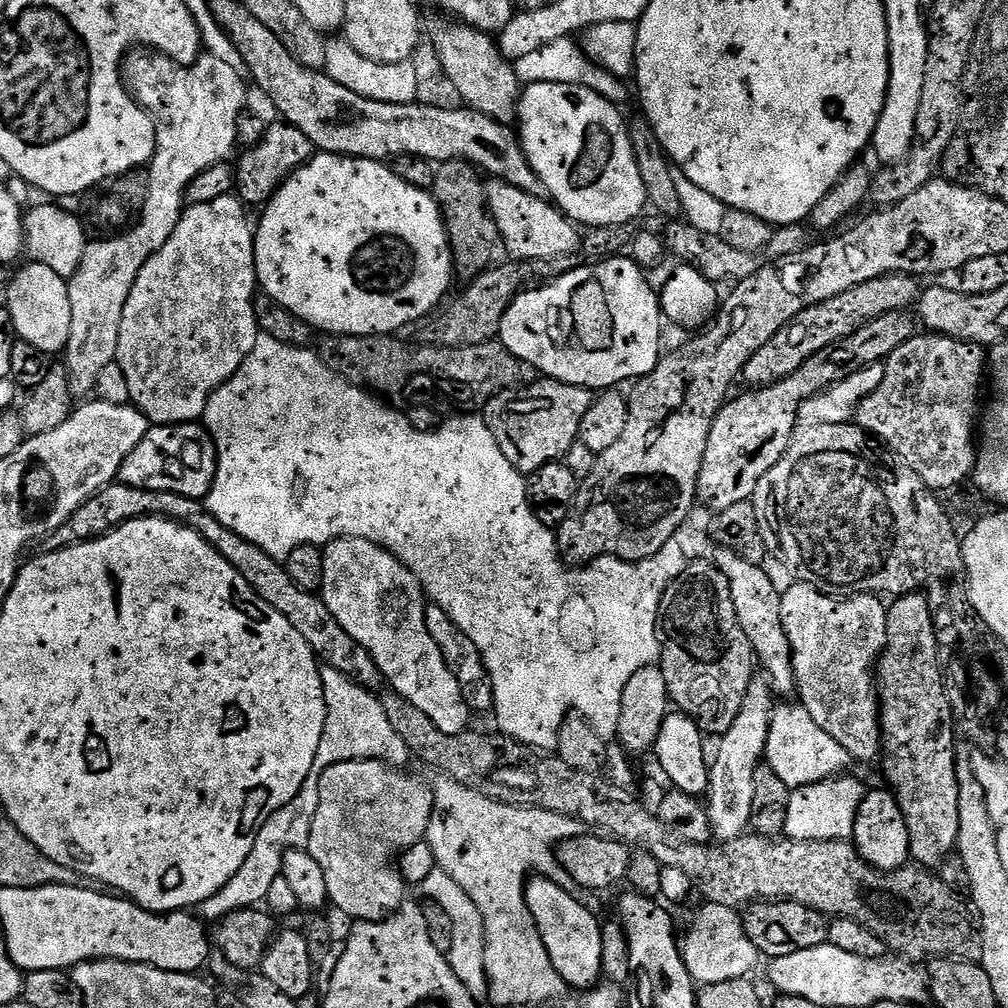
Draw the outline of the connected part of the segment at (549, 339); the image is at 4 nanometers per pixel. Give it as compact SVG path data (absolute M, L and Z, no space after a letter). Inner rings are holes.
M621 254L599 262L585 263L574 269L573 272L567 272L566 275L559 276L556 280L545 283L543 286L529 287L527 290L521 291L510 306L510 310L506 310L500 327L499 343L504 344L506 350L510 350L510 354L514 354L523 364L534 366L537 373L543 374L547 379L560 380L562 383L573 384L580 388L612 390L620 386L623 380L635 382L642 376L649 376L656 369L656 364L662 355L662 313L661 297L656 288L652 289L652 284L646 277L648 276L645 270L637 265L635 260Z

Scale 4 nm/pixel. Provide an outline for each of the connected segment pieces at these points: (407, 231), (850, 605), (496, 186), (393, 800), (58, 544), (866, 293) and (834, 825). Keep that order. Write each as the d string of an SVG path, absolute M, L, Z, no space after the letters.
M313 155L307 164L303 164L280 185L272 199L263 205L261 212L264 213L260 216L260 224L258 220L254 228L256 279L259 287L263 295L272 299L273 305L290 310L314 330L320 331L321 328L324 334L334 336L387 336L399 333L399 328L404 328L407 324L415 325L431 317L445 303L444 295L454 281L454 265L452 245L448 243L448 231L444 228L444 213L436 205L436 198L431 191L402 182L402 178L396 176L387 163L353 160L351 156Z
M792 582L787 589L783 589L780 597L782 606L782 626L786 638L790 642L792 651L792 665L794 666L794 678L796 679L795 695L798 697L798 703L807 710L809 717L822 728L826 730L835 742L842 746L843 750L849 752L853 761L872 760L881 755L882 752L882 733L880 731L880 701L878 699L878 689L876 686L875 671L880 655L884 652L884 647L888 645L888 608L883 604L881 597L876 594L857 594L854 596L828 596L824 592L819 592L812 584L802 584Z
M495 178L489 179L486 187L488 209L492 211L492 217L500 231L503 251L508 251L513 261L527 262L571 256L581 247L582 236L577 225L555 203L549 202L543 196L526 194L526 190L518 190L518 186L510 186L510 182Z
M351 760L330 766L320 776L318 810L314 810L306 851L322 866L331 907L353 916L351 919L356 922L384 920L405 903L406 885L398 861L407 848L421 843L428 834L434 807L433 789L404 771L408 770L380 760Z
M113 482L106 485L98 494L94 494L94 498L86 501L54 533L54 541L56 540L54 544L56 548L69 548L75 544L84 544L87 540L96 540L107 532L114 531L126 522L147 516L162 516L169 520L176 520L179 524L193 528L202 538L206 538L206 542L210 542L210 546L214 546L214 550L218 550L218 554L222 554L222 558L226 558L226 562L230 562L230 566L234 566L234 570L238 570L238 574L242 574L242 578L250 582L254 591L266 602L270 602L270 606L274 606L278 614L286 617L290 626L294 626L294 630L302 634L302 638L306 638L317 661L346 674L353 682L369 690L379 689L385 683L384 675L378 670L374 658L370 658L368 651L358 646L358 642L354 642L354 638L350 638L346 630L342 630L338 618L330 614L323 598L315 592L302 590L302 586L298 586L298 582L290 578L287 567L281 561L270 558L266 550L254 546L254 542L246 542L246 538L234 534L234 530L226 530L226 526L222 526L222 522L218 522L218 518L211 516L207 507L194 498Z
M892 272L888 276L862 282L862 286L854 286L854 290L838 294L838 298L830 298L818 306L802 310L802 314L798 314L785 328L778 330L778 334L774 334L774 338L770 338L770 342L766 342L766 346L762 346L762 350L758 350L758 354L754 354L750 362L746 362L742 380L753 389L769 388L772 384L782 382L786 377L793 376L807 360L814 358L814 354L840 340L850 338L850 334L862 330L862 326L891 312L911 309L921 297L920 284L917 277L908 276L904 272Z
M841 774L835 779L820 781L815 785L806 785L793 788L789 794L789 804L782 813L784 819L783 835L789 840L809 840L810 842L826 842L829 838L834 840L852 840L852 831L856 825L856 815L860 803L864 800L866 791L851 774Z

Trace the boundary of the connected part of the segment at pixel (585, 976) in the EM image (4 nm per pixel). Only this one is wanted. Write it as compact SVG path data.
M545 876L531 879L525 889L528 909L538 926L538 934L542 934L542 942L550 954L550 962L554 962L554 970L558 970L569 989L588 990L602 980L602 920L572 895L569 889L554 886L554 882L550 882Z

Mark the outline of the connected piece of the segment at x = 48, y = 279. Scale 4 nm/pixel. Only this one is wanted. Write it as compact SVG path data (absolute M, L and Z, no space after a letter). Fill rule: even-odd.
M35 262L25 263L25 268L8 282L8 303L12 331L19 339L38 346L49 354L63 353L70 338L70 294L68 280L58 275L50 266Z

